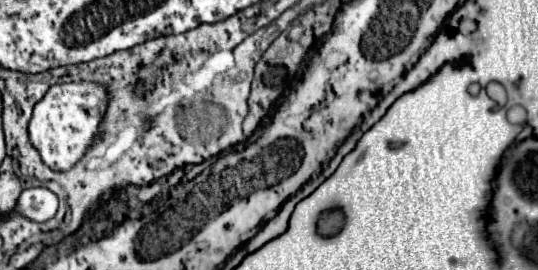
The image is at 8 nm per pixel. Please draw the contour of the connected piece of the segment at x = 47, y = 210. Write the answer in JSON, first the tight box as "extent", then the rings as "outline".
{"extent":[16,187,58,222],"outline":[[[34,187],[20,194],[16,212],[34,222],[50,220],[58,210],[58,196],[48,188]]]}

